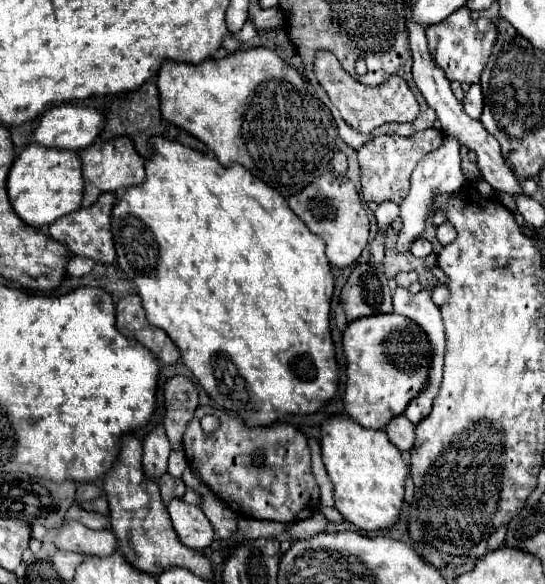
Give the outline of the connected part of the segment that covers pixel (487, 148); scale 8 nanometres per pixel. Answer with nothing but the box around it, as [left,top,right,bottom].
[407,25,521,195]

